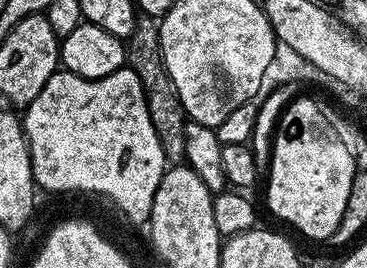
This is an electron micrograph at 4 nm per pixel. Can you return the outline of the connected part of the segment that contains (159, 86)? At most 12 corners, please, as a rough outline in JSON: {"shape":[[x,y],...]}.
{"shape":[[137,18],[126,63],[142,81],[165,160],[183,164],[189,120],[160,51],[155,18]]}

